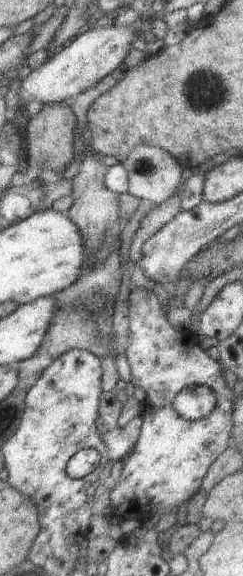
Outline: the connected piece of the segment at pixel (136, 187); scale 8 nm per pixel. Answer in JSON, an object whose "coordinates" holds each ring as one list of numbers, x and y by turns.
{"coordinates":[[138,144,122,161,129,177,129,193,142,201,160,205,174,195,183,168,177,159,159,147]]}

